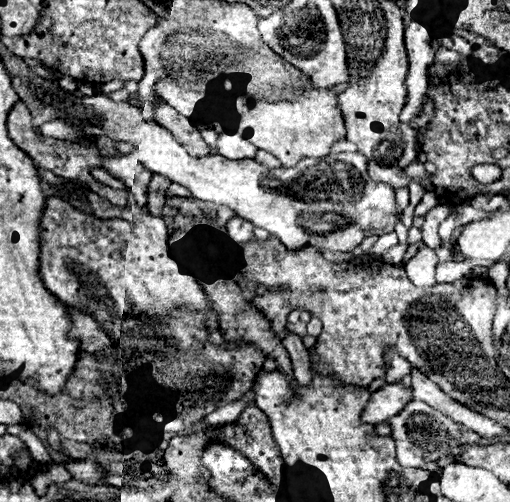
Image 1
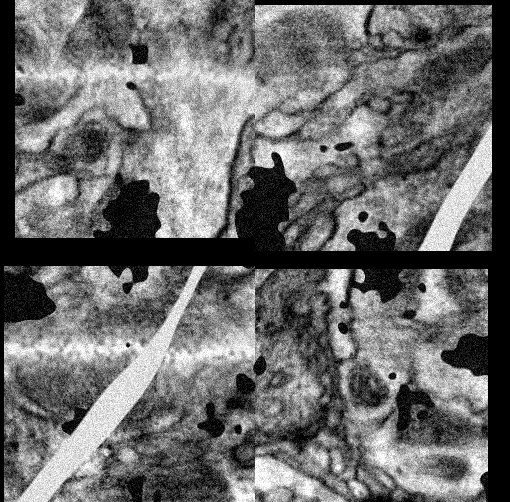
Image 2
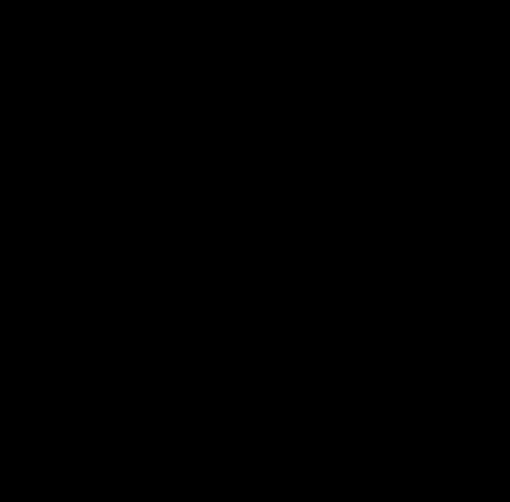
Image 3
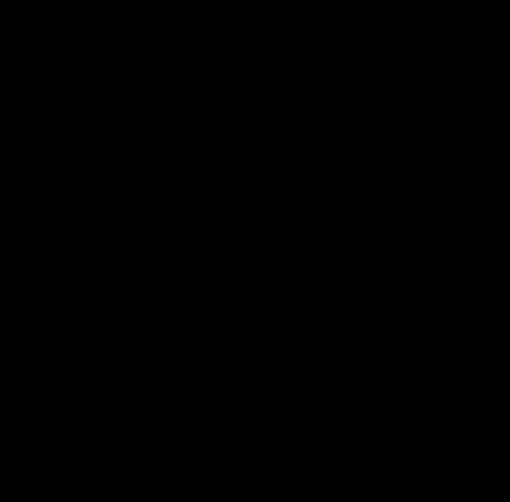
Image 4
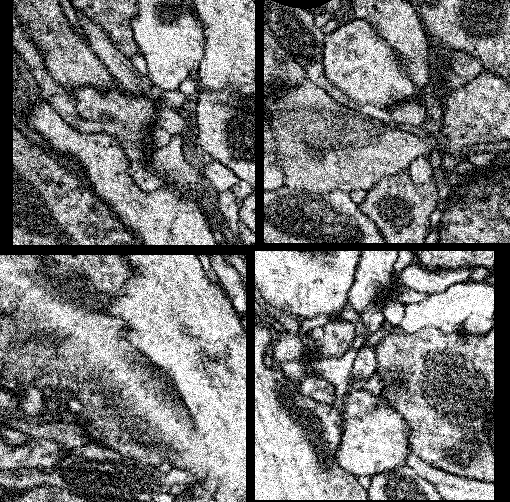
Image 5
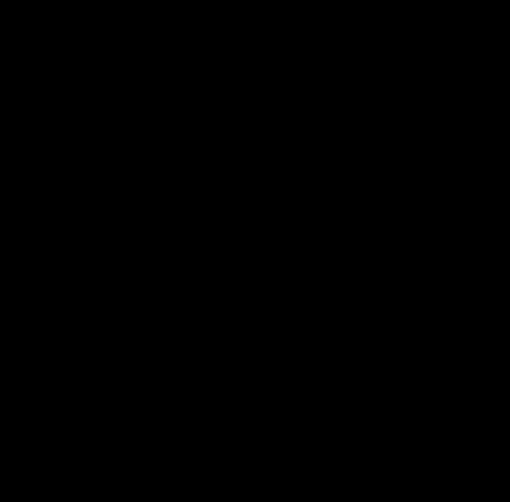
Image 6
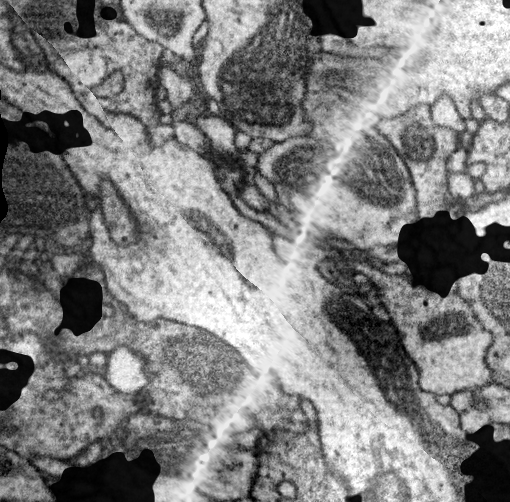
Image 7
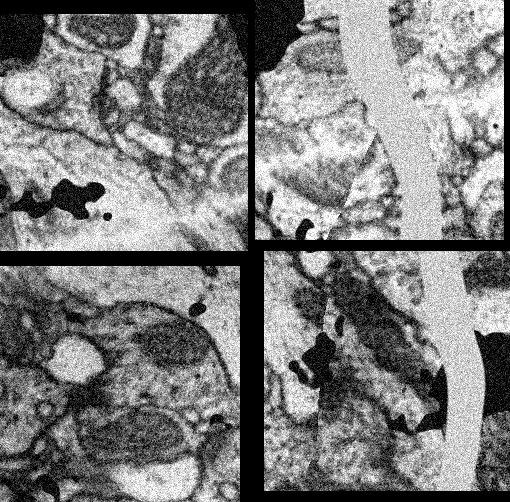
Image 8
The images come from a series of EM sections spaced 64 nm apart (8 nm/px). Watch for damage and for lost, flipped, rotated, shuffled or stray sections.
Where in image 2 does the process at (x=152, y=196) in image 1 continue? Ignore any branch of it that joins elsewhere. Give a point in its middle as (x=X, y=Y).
(x=348, y=162)

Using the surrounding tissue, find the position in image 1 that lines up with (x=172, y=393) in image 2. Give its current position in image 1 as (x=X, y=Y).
(x=94, y=414)

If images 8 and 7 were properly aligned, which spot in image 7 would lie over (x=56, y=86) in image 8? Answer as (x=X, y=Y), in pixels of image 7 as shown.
(x=114, y=68)

